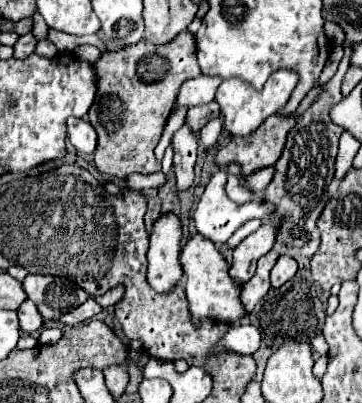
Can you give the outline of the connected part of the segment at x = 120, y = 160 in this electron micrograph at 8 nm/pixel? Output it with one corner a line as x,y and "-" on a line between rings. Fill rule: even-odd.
184,31
164,45
152,45
142,39
128,49
102,53
102,59
94,63
98,93
88,111
88,119
98,133
94,163
100,173
124,181
132,173
148,175
160,171
160,163
154,157
154,147
162,137
180,85
186,79
200,75
194,51
196,37

